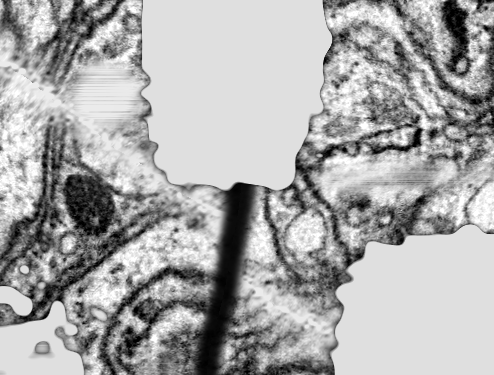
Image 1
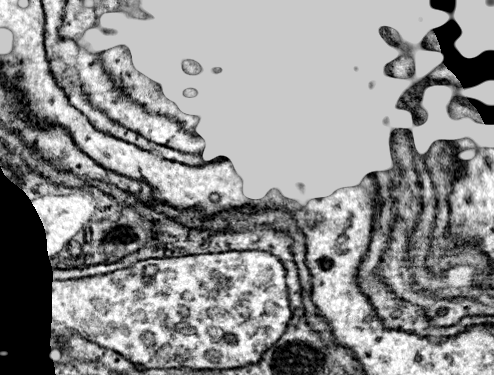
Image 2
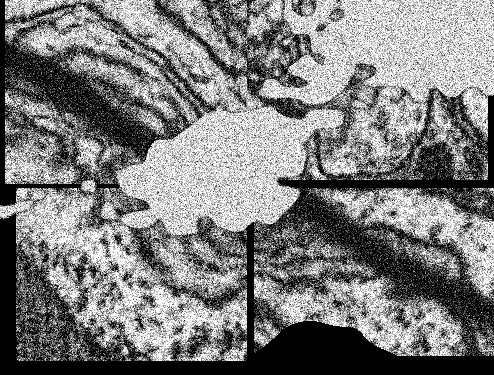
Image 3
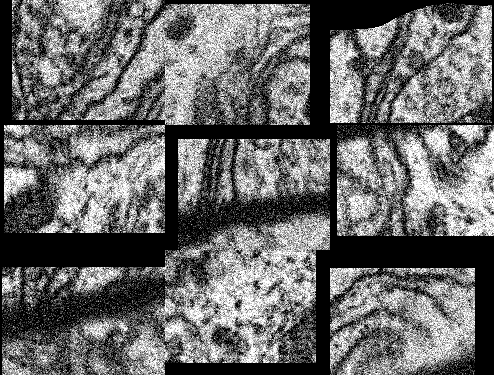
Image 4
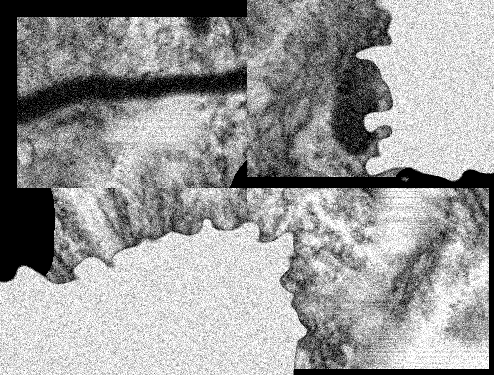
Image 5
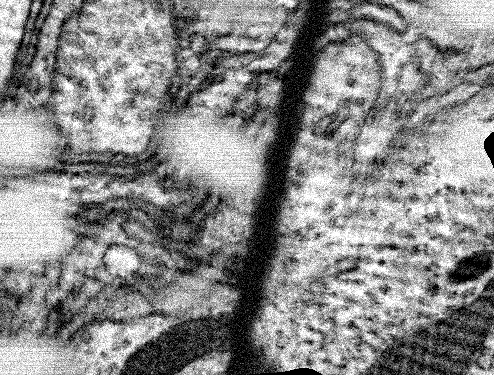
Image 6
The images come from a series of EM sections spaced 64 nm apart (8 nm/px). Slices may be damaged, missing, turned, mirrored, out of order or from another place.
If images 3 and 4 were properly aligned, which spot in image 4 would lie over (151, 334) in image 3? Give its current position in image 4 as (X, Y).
(265, 322)

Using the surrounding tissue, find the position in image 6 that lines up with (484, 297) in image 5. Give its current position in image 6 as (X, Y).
(95, 240)

